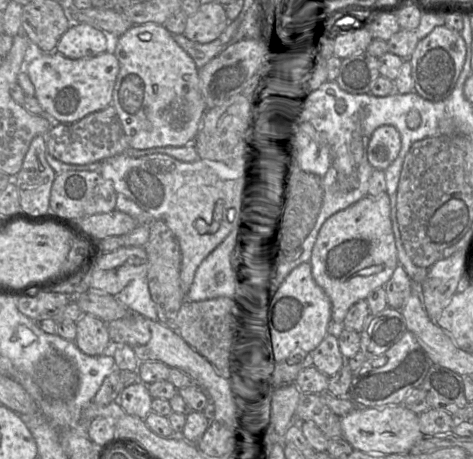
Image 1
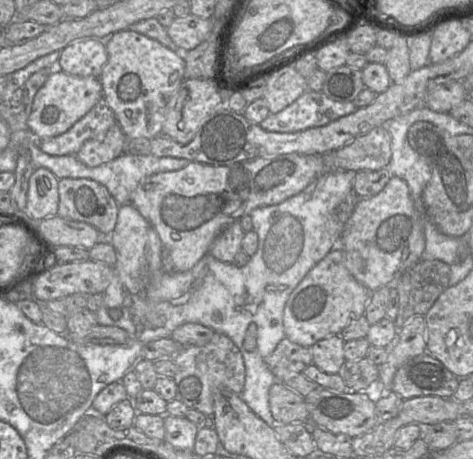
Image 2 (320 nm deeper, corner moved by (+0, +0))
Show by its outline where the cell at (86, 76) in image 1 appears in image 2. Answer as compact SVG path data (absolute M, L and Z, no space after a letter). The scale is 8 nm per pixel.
M56 67L34 97L27 126L32 136L40 141L58 136L69 130L103 98L103 89L97 77L78 77Z

